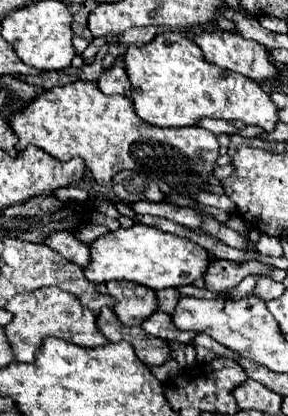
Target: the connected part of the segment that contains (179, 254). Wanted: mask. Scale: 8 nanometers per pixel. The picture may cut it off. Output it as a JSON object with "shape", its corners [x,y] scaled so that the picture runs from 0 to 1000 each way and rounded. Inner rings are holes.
{"shape":[[[465,536],[451,550],[410,550],[382,555],[333,579],[313,584],[319,603],[319,632],[292,647],[299,671],[326,680],[361,675],[465,675],[493,680],[535,700],[576,695],[576,690],[632,690],[667,685],[681,671],[708,666],[729,642],[729,608],[694,594],[688,584],[618,570],[597,560],[569,560],[549,546],[514,546]]]}

